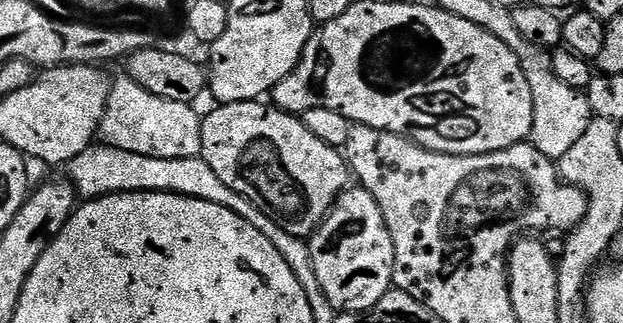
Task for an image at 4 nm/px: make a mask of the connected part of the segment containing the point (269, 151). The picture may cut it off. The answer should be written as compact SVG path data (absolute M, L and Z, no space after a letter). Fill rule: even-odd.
M263 102L225 103L213 106L213 111L203 116L201 125L200 155L218 173L222 185L230 185L234 193L246 197L270 221L277 223L286 233L307 240L316 232L336 204L336 198L349 186L350 172L341 152L335 147L318 141L310 129L306 129L303 118L294 116L289 111L281 111L275 105L263 107Z

